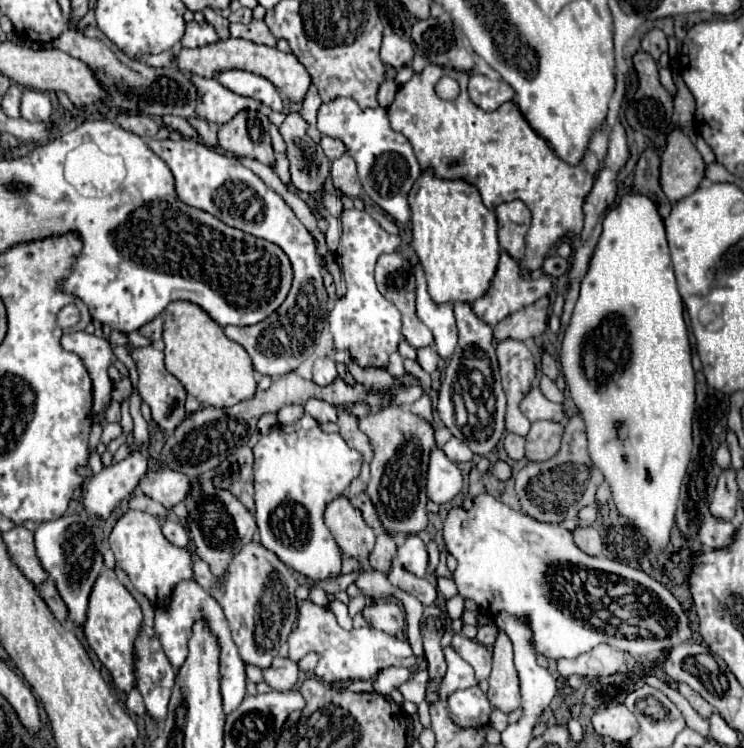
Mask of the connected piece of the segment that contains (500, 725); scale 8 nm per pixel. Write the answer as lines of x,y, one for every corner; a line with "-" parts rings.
493,708
493,712
491,712
491,720
489,720
489,724
495,728
495,730
499,730
499,732
503,732
505,728
507,728
507,714
505,712
501,712
501,710
497,710
497,708

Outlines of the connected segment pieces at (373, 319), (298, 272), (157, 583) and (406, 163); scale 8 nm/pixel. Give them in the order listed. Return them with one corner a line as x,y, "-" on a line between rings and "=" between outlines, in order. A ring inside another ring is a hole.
345,210
343,216
343,236
335,252
341,276
347,286
345,298
337,300
329,314
329,330
335,340
335,348
349,348
351,356
361,366
385,366
387,356
397,350
401,340
401,322
397,308
377,290
373,268
381,254
397,252
401,246
401,236
385,232
367,212
=
151,140
149,148
171,168
175,176
177,196
185,204
201,208
233,228
273,242
289,256
293,266
293,286
285,302
269,318
265,318
265,322
247,328
227,326
225,334
245,348
253,360
255,372
263,376
285,376
297,370
301,362
305,362
315,352
329,312
327,290
323,286
321,264
317,260
311,234
297,220
283,198
249,168
243,168
237,158
219,154
199,140
=
141,510
125,512
109,534
109,546
115,554
117,566
125,570
133,586
143,592
155,606
163,606
169,600
177,582
193,576
191,554
187,548
173,546
161,532
159,518
=
335,98
321,104
317,112
317,130
325,136
339,138
347,146
347,152
357,162
357,172
365,194
397,222
409,222
411,212
407,204
407,194
417,180
417,174
421,174
421,166
415,158
411,142
403,134
391,130
387,112
379,106
361,108
351,98

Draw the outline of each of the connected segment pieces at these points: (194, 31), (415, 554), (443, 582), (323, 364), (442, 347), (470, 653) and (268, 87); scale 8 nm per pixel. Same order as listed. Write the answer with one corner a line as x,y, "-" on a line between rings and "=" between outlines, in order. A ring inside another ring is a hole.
189,22
187,28
185,28
185,36
181,40
181,44
185,48
197,48
197,46
205,46
205,44
211,44
211,42
217,42
217,32
211,24
207,22
=
417,534
407,536
407,540
397,548
397,562
405,566
405,570
425,576
427,572
427,550
423,540
=
438,578
437,588
438,592
441,593
447,600
458,594
457,586
452,579
=
321,356
313,362
313,382
319,386
327,386
337,378
335,362
329,356
=
419,264
413,268
413,272
415,272
415,280
417,280
417,316
433,332
439,356
449,358
457,346
457,328
455,328
455,318
453,318
453,306
449,306
449,302
445,302
445,304
433,302
433,298
427,292
423,268
=
453,634
453,642
451,642
451,648
465,660
473,666
475,670
475,676
477,680
483,680
485,674
483,674
483,658
491,658
491,652
477,640
469,640
465,638
463,634
=
225,70
217,76
217,80
219,80
219,84
223,84
225,88
229,88
235,94
259,100
265,106
269,106
271,110
283,110
277,88
263,76
257,76
257,74
251,74
245,70

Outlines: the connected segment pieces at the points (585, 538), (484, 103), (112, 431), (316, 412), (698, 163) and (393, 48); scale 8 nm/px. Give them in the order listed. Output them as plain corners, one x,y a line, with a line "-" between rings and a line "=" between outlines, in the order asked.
575,528
573,530
575,544
589,556
599,556
603,550
603,540
595,528
=
473,72
469,76
469,98
483,110
495,110
503,102
515,98
515,90
501,78
493,80
485,74
=
105,424
103,426
103,434
101,434
101,442
109,444
113,438
121,436
121,426
119,424
=
307,400
307,404
303,406
307,414
311,414
319,424
325,422
337,422
337,408
323,402
323,400
=
671,128
661,150
661,188
673,202
689,196
697,190
705,172
705,162
687,134
679,128
=
393,30
383,32
381,60
393,68
401,68
413,60
413,48
407,40
397,36

